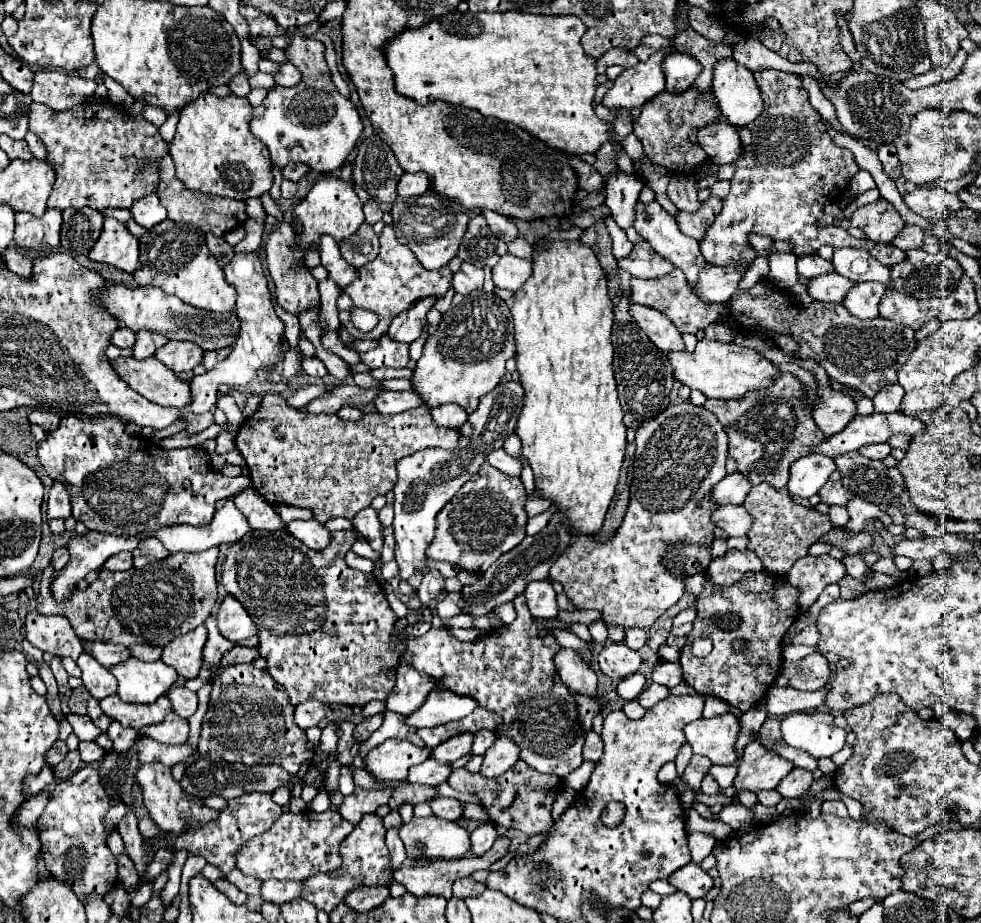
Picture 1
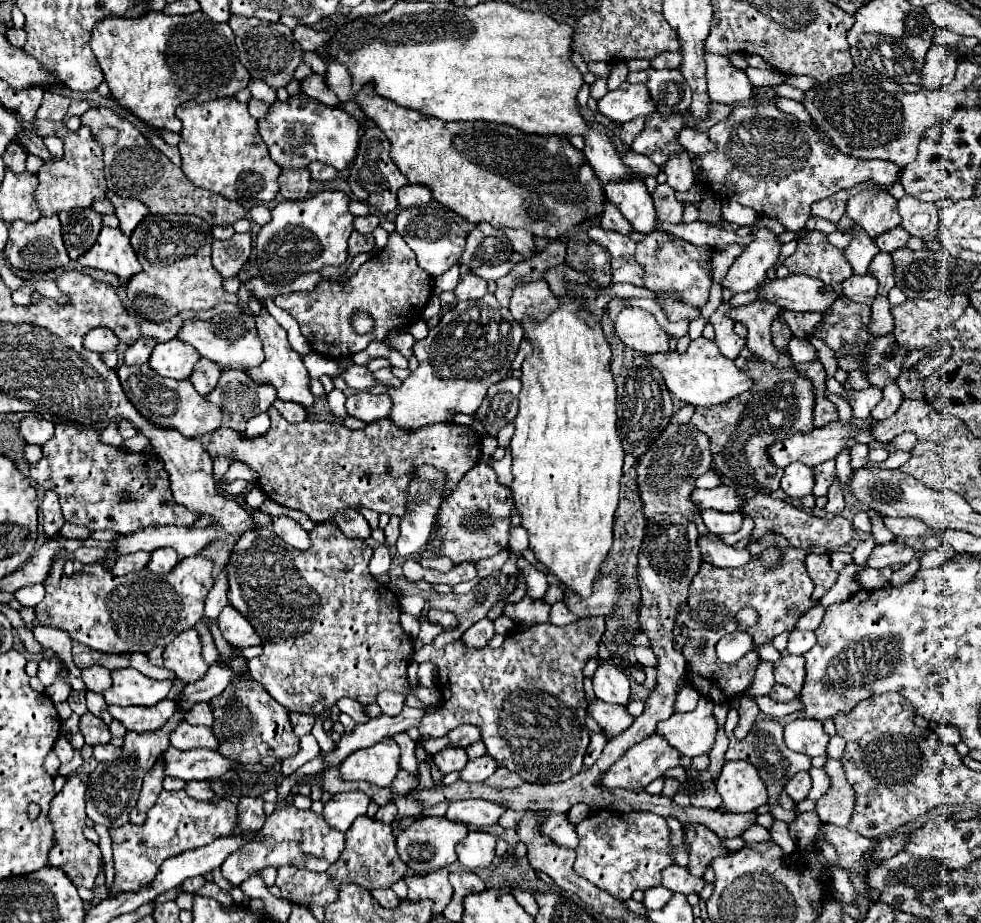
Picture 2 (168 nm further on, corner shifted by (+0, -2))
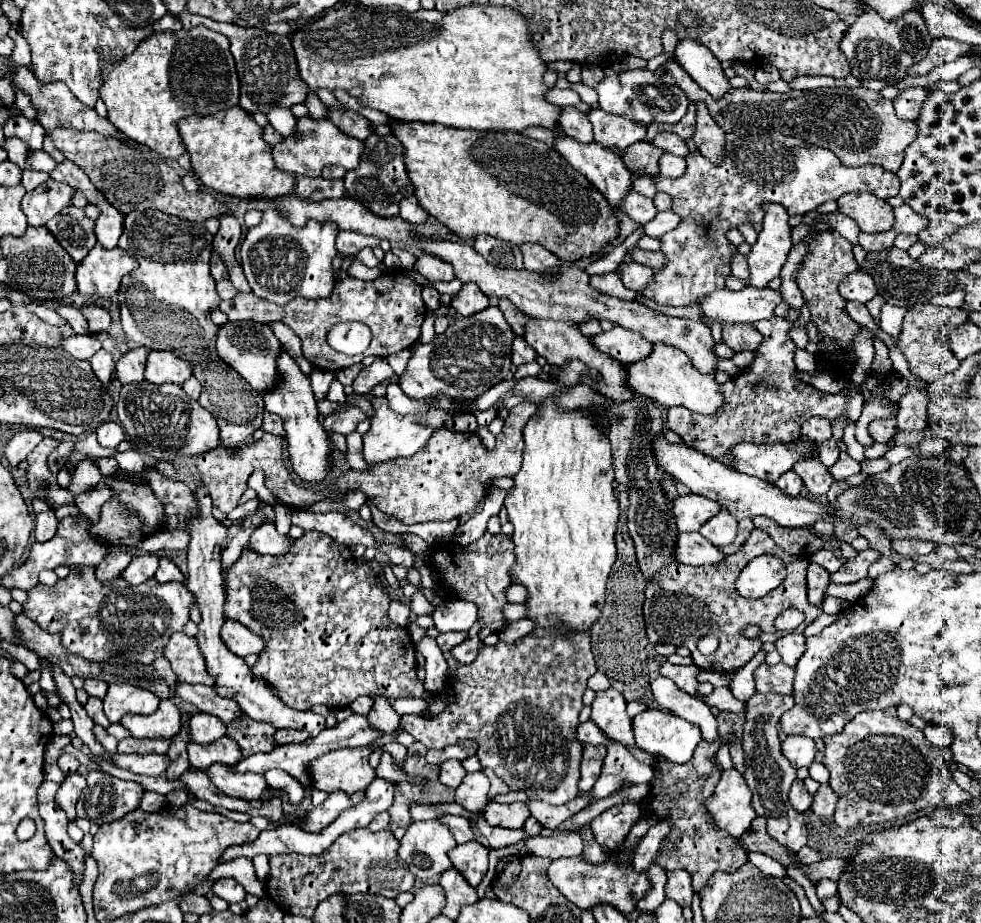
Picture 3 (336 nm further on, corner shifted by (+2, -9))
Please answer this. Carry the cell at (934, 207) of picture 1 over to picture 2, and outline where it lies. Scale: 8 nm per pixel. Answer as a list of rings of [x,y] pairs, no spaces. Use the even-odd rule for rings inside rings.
[[[903,196],[899,200],[899,214],[903,218],[901,226],[913,236],[925,238],[929,236],[929,232],[935,232],[937,228],[939,210],[933,202],[919,202],[917,198]]]

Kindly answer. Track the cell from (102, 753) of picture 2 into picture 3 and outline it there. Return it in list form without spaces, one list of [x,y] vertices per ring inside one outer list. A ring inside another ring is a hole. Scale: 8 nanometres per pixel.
[[[113,753],[111,755],[113,763],[117,767],[129,769],[133,773],[143,773],[143,775],[163,775],[169,767],[169,757],[167,755],[157,755],[157,753],[149,753],[149,755],[119,755]]]

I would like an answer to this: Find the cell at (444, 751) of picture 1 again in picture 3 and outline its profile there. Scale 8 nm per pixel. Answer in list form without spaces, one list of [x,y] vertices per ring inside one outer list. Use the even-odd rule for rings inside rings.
[[[447,761],[445,765],[441,765],[441,783],[447,787],[457,789],[465,775],[467,775],[467,771],[463,769],[463,765],[459,761]]]

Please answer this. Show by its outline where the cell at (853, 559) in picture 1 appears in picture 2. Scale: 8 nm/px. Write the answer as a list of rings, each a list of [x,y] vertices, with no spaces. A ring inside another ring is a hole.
[[[831,552],[831,564],[837,572],[841,572],[845,566],[853,564],[853,556],[851,554],[843,554],[843,552]]]

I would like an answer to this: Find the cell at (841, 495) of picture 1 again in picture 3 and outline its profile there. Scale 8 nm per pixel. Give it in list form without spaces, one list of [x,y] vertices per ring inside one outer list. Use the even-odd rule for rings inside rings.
[[[807,457],[797,461],[797,465],[793,465],[793,471],[801,475],[811,495],[825,495],[833,483],[831,473],[819,461],[819,457]]]

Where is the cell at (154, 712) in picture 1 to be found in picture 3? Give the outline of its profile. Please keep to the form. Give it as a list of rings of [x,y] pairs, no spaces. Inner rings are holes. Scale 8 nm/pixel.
[[[165,699],[153,715],[125,715],[121,725],[139,739],[171,739],[181,729],[181,711],[171,699]]]

